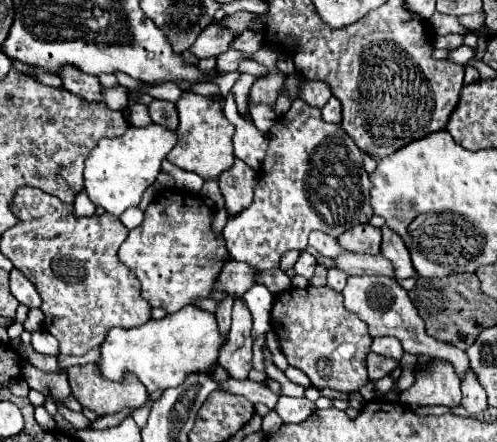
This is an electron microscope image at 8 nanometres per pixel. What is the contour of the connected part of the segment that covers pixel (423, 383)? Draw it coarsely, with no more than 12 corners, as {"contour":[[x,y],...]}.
{"contour":[[444,359],[416,373],[400,393],[410,409],[458,407],[460,377]]}

